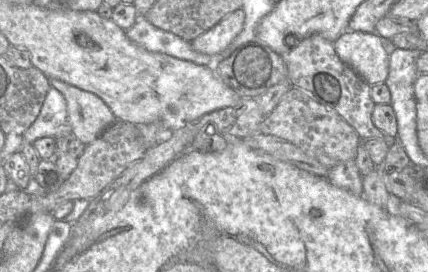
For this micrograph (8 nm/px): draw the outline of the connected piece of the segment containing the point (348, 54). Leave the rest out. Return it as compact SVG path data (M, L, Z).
M347 30L333 45L339 58L369 85L385 83L390 56L378 34Z

